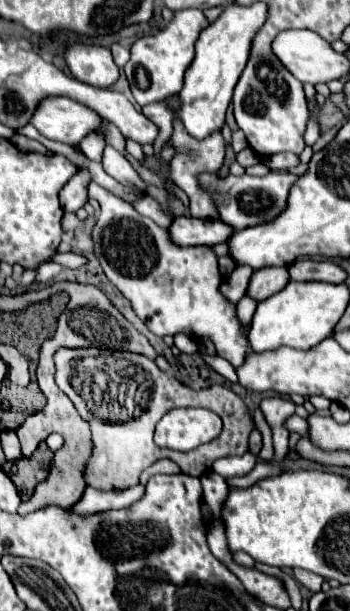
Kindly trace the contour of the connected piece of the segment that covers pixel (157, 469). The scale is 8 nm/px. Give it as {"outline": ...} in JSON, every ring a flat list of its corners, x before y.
{"outline":[[160,459,160,461,156,461,154,465,150,465,148,469,144,469,140,483,146,485,146,481,148,481,152,475,156,475,156,473,180,473,180,467,178,467,174,461,170,461,170,459]]}

